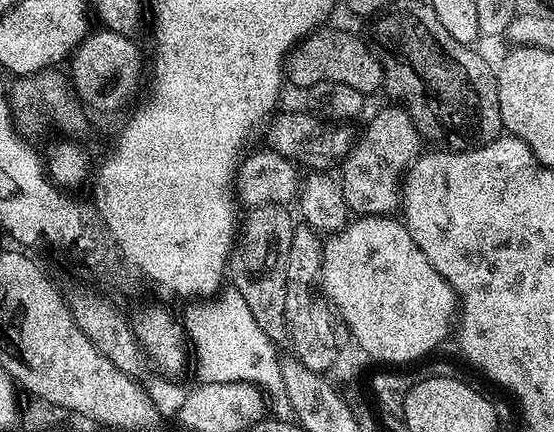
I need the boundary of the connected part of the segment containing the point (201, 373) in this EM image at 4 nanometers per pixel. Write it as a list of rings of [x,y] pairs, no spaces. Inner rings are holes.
[[[233,287],[220,288],[212,301],[195,301],[181,316],[181,324],[193,350],[193,369],[200,382],[252,381],[260,387],[282,386],[280,356],[275,355],[272,338],[257,327],[253,311],[245,303],[241,291]]]

